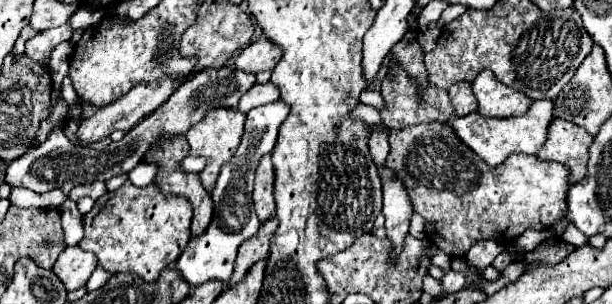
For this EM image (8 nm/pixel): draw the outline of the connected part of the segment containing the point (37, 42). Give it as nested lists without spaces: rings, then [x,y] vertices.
[[[70,23],[60,25],[60,27],[54,27],[50,31],[42,31],[42,33],[34,35],[26,43],[26,55],[30,55],[30,59],[34,59],[36,63],[42,63],[46,67],[48,65],[48,53],[56,45],[68,41],[72,37],[72,33],[74,33],[74,29],[70,27]]]

